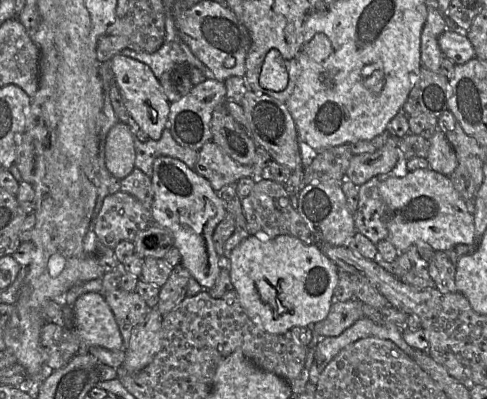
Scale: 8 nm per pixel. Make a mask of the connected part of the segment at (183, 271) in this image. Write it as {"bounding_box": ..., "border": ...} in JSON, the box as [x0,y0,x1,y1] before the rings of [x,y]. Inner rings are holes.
{"bounding_box":[156,263,190,317],"border":[[[181,263],[172,267],[167,281],[159,288],[159,301],[156,308],[163,317],[186,297],[190,278],[189,271]]]}

